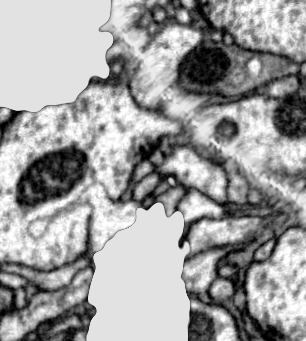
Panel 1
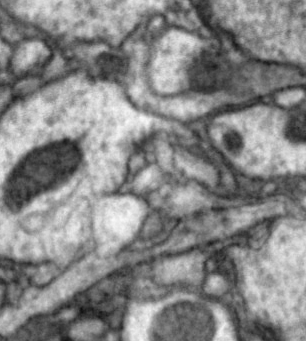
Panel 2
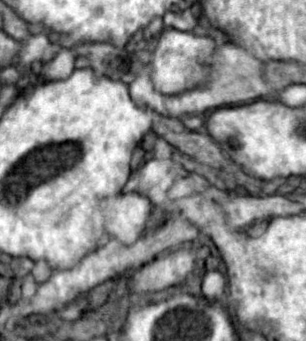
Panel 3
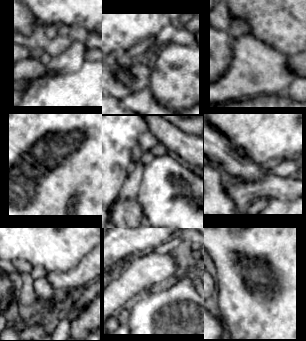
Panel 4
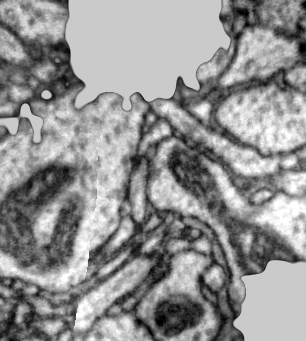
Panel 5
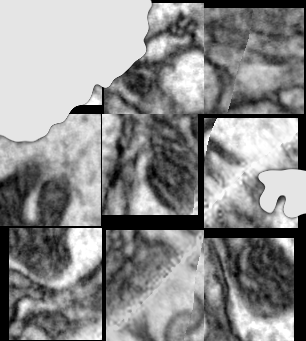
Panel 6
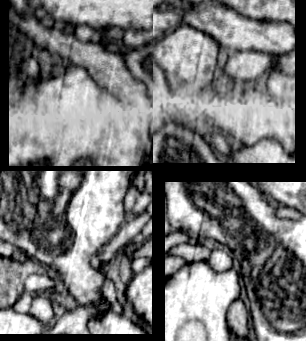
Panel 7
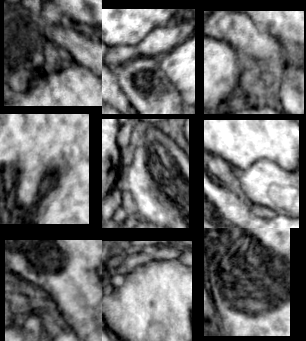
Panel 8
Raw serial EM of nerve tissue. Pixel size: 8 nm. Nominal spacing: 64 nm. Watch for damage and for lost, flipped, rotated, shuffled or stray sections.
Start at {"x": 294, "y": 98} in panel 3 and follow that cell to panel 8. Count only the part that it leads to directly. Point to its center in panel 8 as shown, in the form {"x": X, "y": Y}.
{"x": 298, "y": 94}

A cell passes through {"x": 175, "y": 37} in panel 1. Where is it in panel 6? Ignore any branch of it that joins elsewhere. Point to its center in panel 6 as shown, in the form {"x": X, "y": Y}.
{"x": 194, "y": 82}

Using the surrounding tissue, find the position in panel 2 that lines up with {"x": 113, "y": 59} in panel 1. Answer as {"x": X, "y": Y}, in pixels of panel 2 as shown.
{"x": 99, "y": 55}

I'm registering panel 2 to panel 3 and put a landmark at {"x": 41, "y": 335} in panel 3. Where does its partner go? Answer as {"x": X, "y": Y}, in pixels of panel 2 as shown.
{"x": 43, "y": 337}

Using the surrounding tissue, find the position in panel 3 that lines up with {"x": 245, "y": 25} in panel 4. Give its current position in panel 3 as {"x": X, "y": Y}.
{"x": 233, "y": 31}

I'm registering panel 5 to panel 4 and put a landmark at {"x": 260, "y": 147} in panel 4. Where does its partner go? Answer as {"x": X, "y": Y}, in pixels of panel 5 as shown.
{"x": 260, "y": 146}

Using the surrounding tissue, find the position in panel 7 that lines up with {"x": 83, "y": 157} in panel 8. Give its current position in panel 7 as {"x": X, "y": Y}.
{"x": 111, "y": 156}

